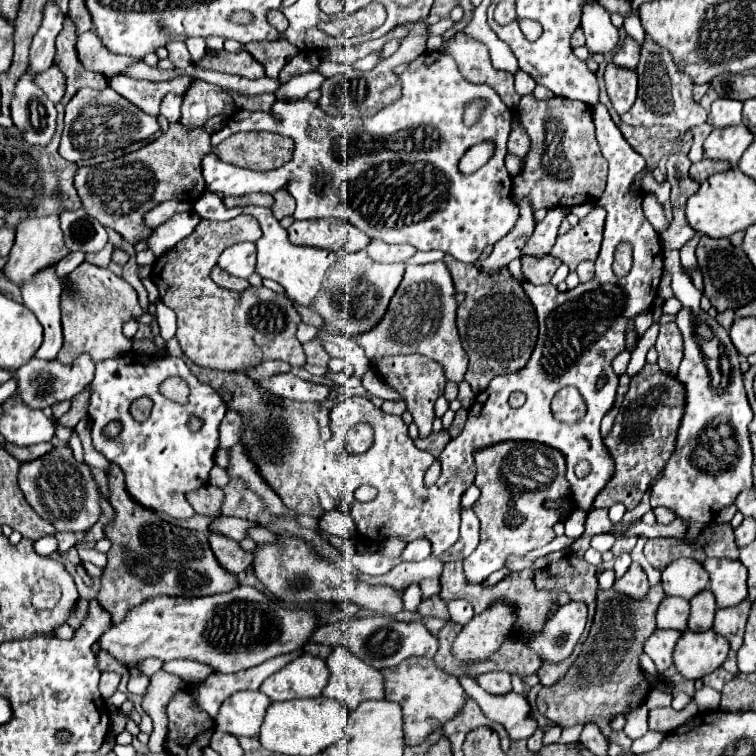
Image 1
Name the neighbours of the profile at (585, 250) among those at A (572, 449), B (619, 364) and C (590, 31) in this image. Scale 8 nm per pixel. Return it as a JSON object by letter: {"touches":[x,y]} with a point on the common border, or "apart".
{"A":{"touches":[604,228]},"B":"apart","C":"apart"}

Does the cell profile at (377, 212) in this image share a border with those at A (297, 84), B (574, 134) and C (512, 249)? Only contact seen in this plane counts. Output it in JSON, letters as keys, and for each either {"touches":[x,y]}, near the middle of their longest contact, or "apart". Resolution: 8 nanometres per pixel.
{"A":{"touches":[291,99]},"B":{"touches":[512,186]},"C":{"touches":[513,226]}}

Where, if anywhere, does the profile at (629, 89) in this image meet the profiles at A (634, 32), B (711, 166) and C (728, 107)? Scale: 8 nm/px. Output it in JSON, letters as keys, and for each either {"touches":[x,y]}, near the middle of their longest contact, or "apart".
{"A":"apart","B":"apart","C":"apart"}

